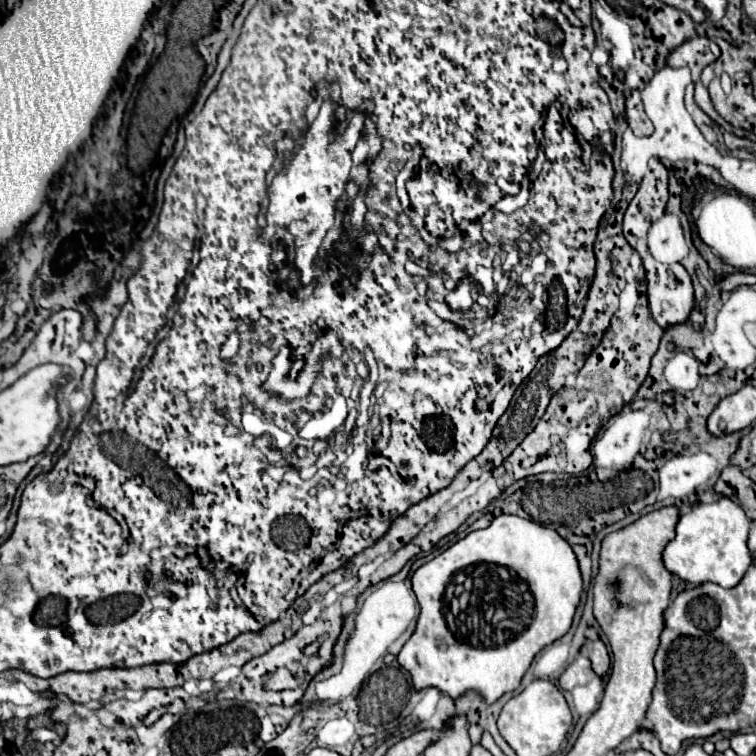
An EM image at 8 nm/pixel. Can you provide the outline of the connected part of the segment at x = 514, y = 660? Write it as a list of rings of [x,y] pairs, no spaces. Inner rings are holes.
[[[502,514],[502,516],[496,516],[492,520],[492,524],[484,530],[476,530],[476,532],[470,532],[464,540],[456,542],[454,546],[450,546],[446,552],[442,552],[440,556],[436,556],[434,560],[426,562],[424,566],[420,566],[416,572],[414,572],[414,594],[418,598],[418,604],[420,604],[420,618],[418,618],[418,624],[416,624],[416,630],[414,634],[410,636],[410,640],[404,644],[404,648],[400,650],[398,654],[398,664],[400,668],[404,668],[406,672],[410,672],[410,678],[412,678],[412,686],[416,692],[424,690],[424,688],[438,688],[442,694],[450,696],[452,700],[464,696],[466,692],[478,692],[486,704],[492,704],[496,702],[502,694],[506,692],[514,692],[518,686],[520,686],[520,680],[522,676],[526,674],[526,670],[530,668],[534,656],[546,646],[546,644],[552,644],[554,640],[562,638],[570,624],[572,624],[572,618],[574,618],[574,612],[576,612],[576,606],[580,602],[580,594],[582,594],[582,578],[580,578],[580,570],[578,570],[578,560],[576,560],[576,554],[572,550],[572,546],[558,536],[556,530],[552,528],[546,528],[546,526],[540,526],[532,520],[524,520],[520,516],[508,516],[508,514]]]

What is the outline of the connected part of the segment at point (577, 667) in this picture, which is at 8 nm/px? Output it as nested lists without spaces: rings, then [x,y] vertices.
[[[578,656],[568,668],[566,672],[560,676],[560,688],[562,690],[572,690],[574,686],[584,686],[588,684],[596,674],[592,672],[590,660],[586,656]]]

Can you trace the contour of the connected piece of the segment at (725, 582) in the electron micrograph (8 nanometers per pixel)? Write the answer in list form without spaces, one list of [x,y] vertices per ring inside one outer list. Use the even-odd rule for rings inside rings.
[[[722,498],[712,504],[700,504],[692,512],[682,514],[676,526],[676,538],[664,550],[666,568],[692,584],[714,582],[722,588],[734,588],[752,564],[748,550],[748,530],[752,520],[742,506],[730,498]]]

